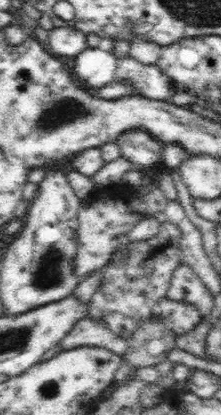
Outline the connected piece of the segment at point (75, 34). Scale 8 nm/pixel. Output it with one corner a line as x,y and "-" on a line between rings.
54,27
48,31
48,39
45,42
51,55
63,55
63,57
76,57
83,50
88,49
86,33
74,27

